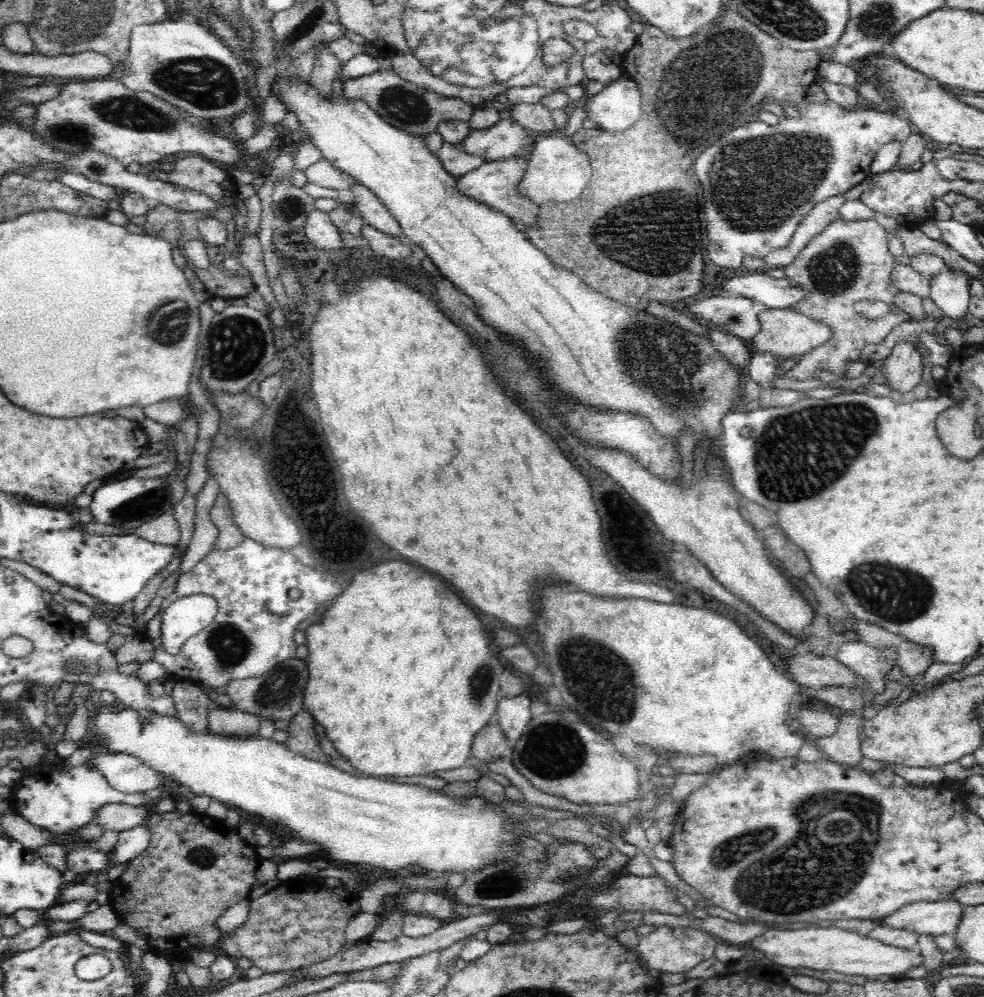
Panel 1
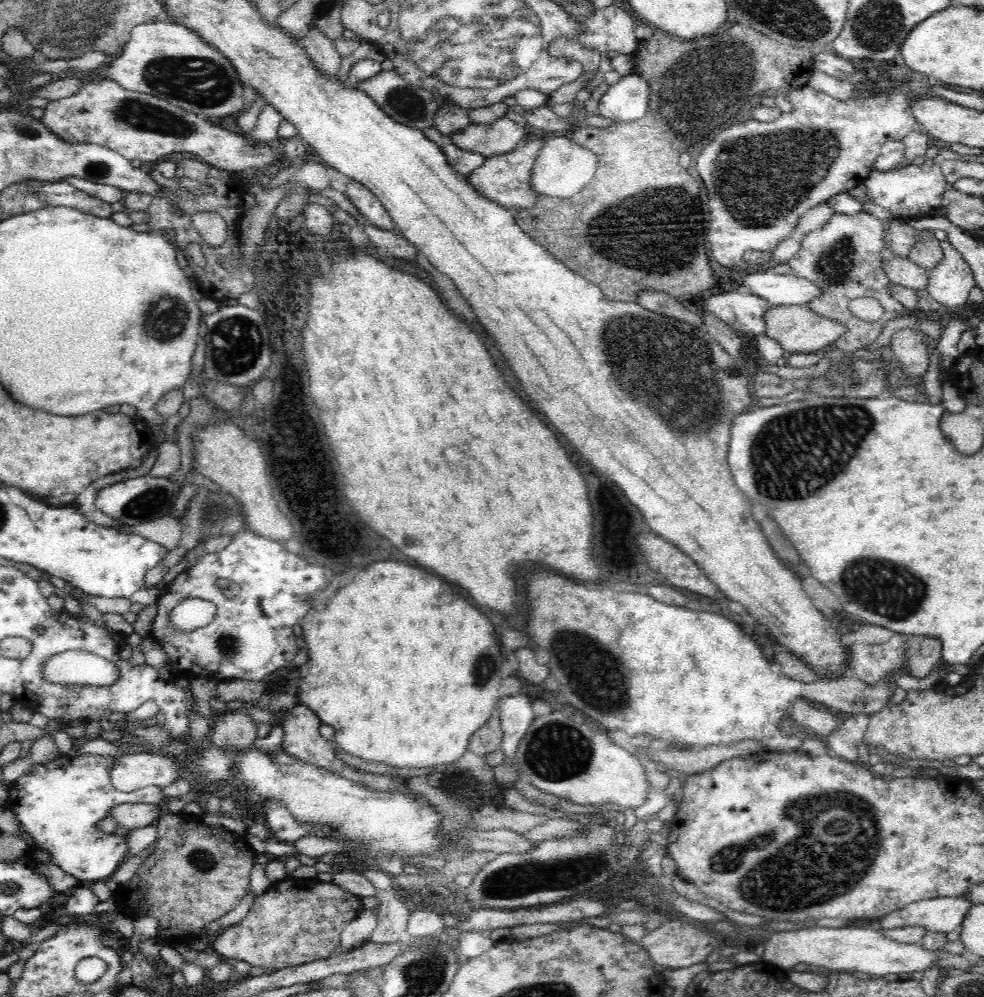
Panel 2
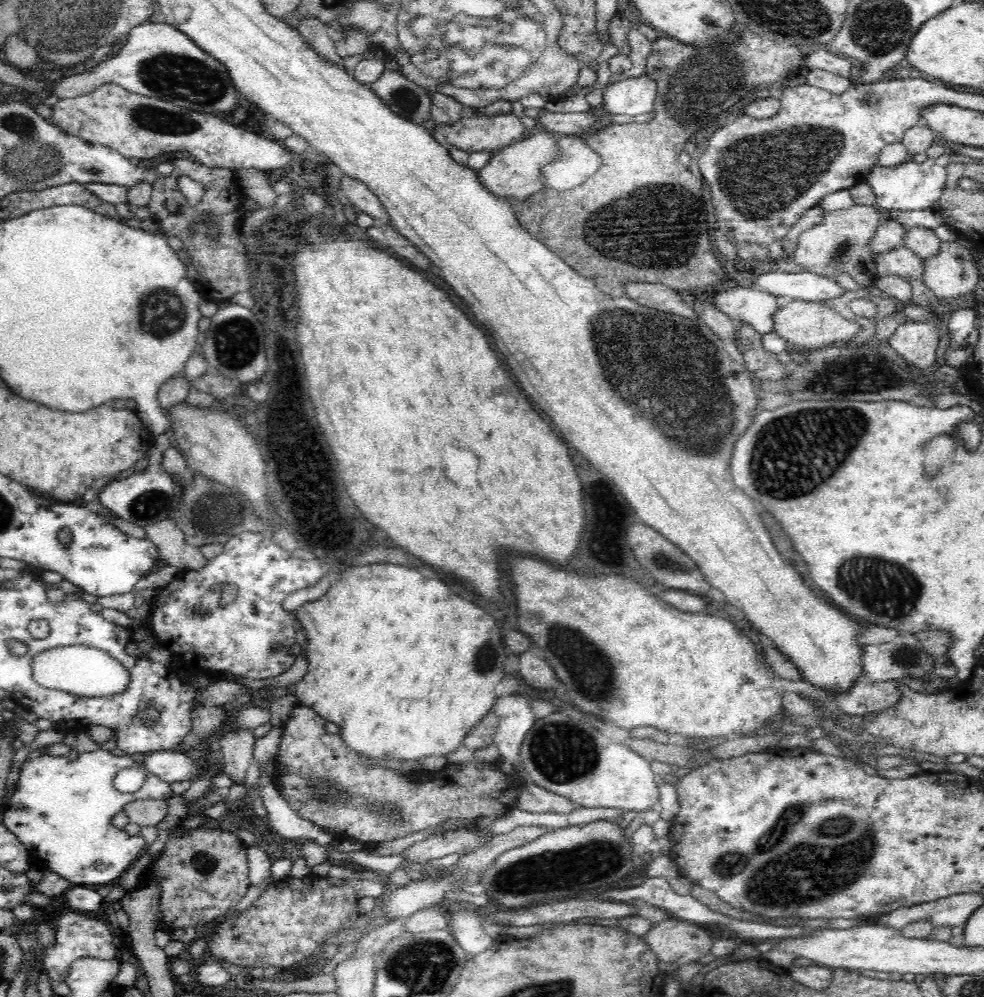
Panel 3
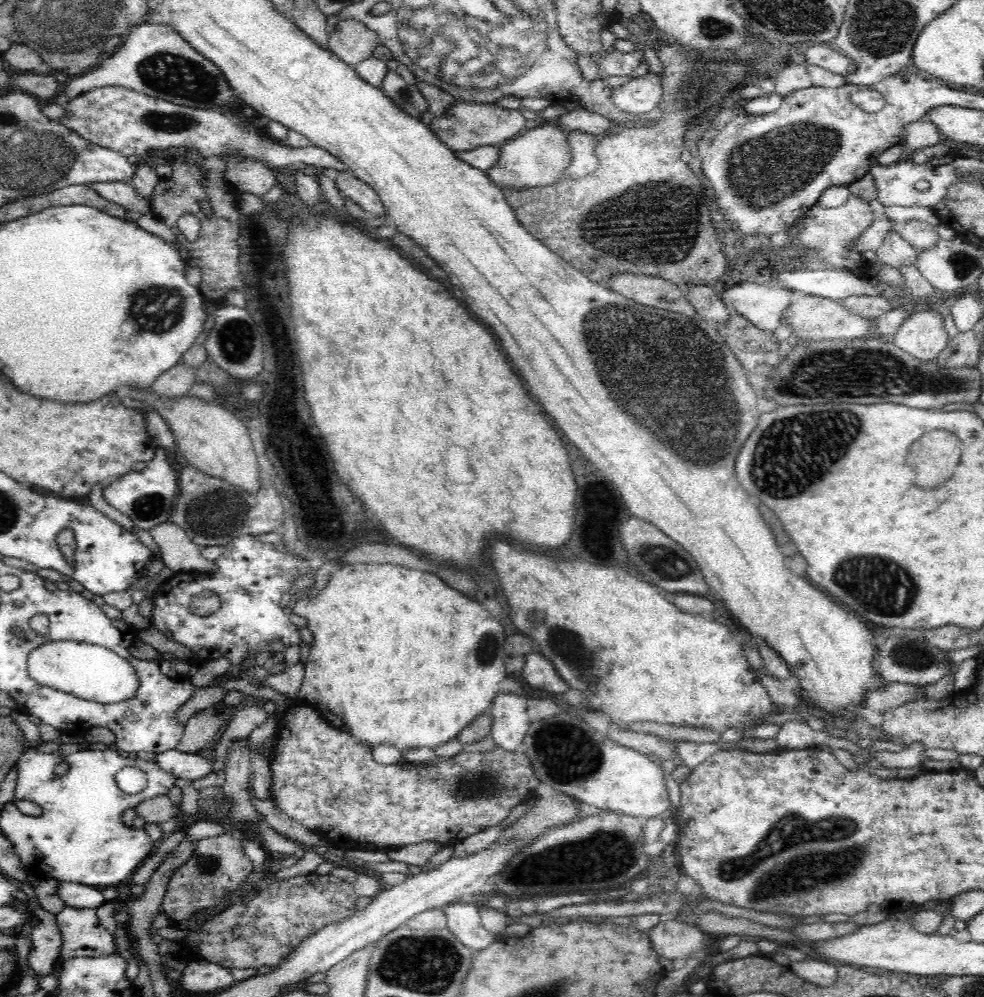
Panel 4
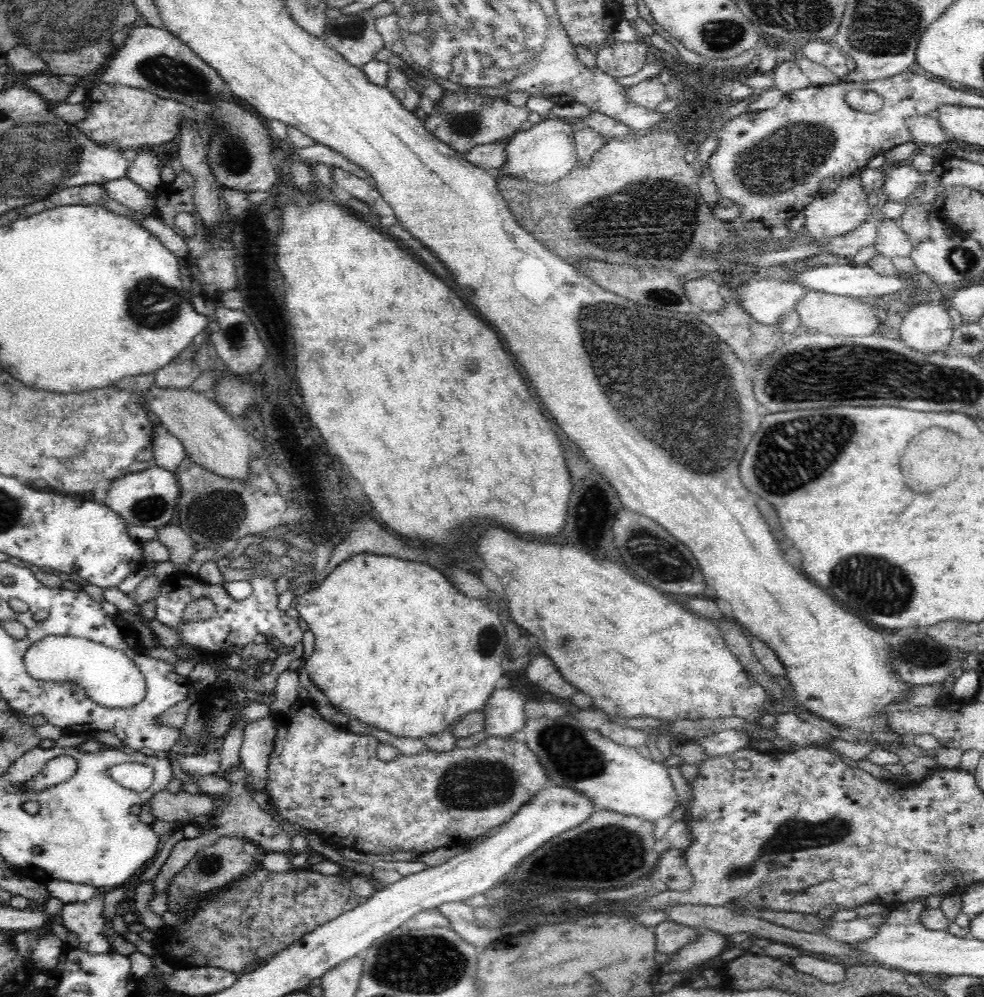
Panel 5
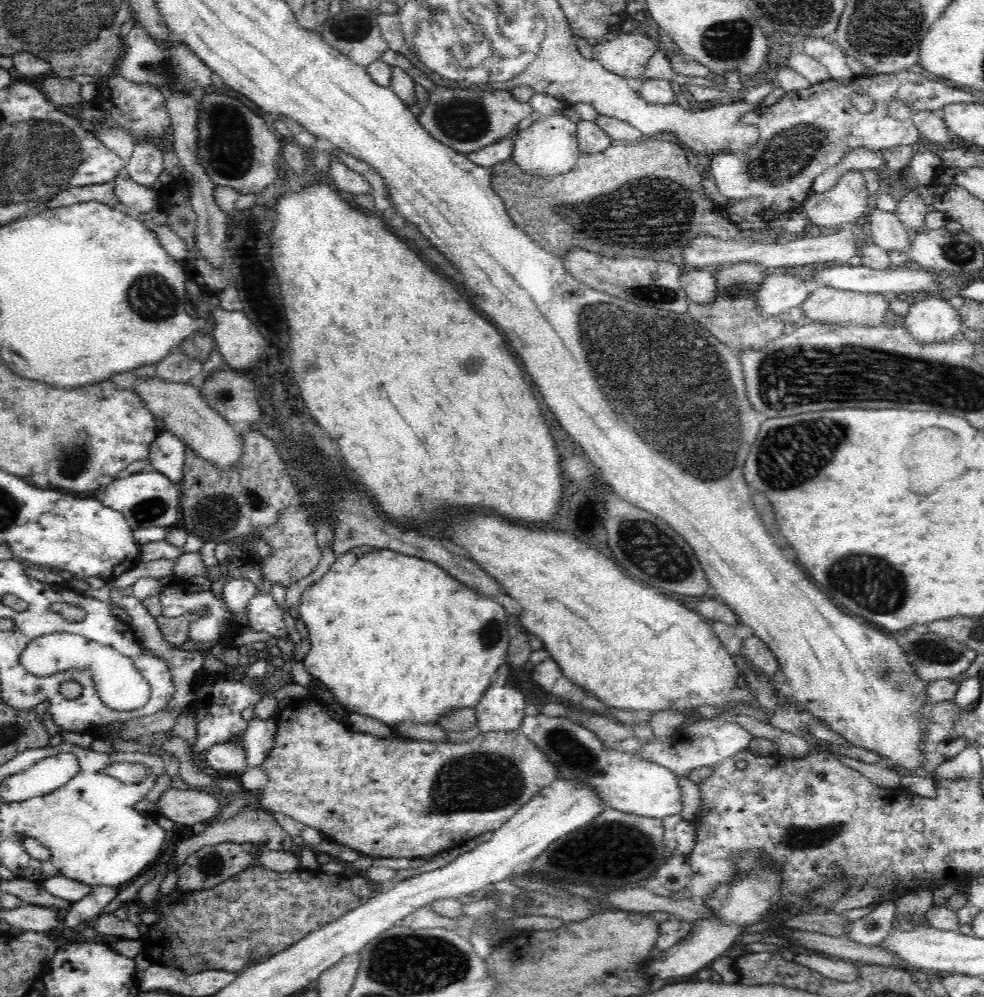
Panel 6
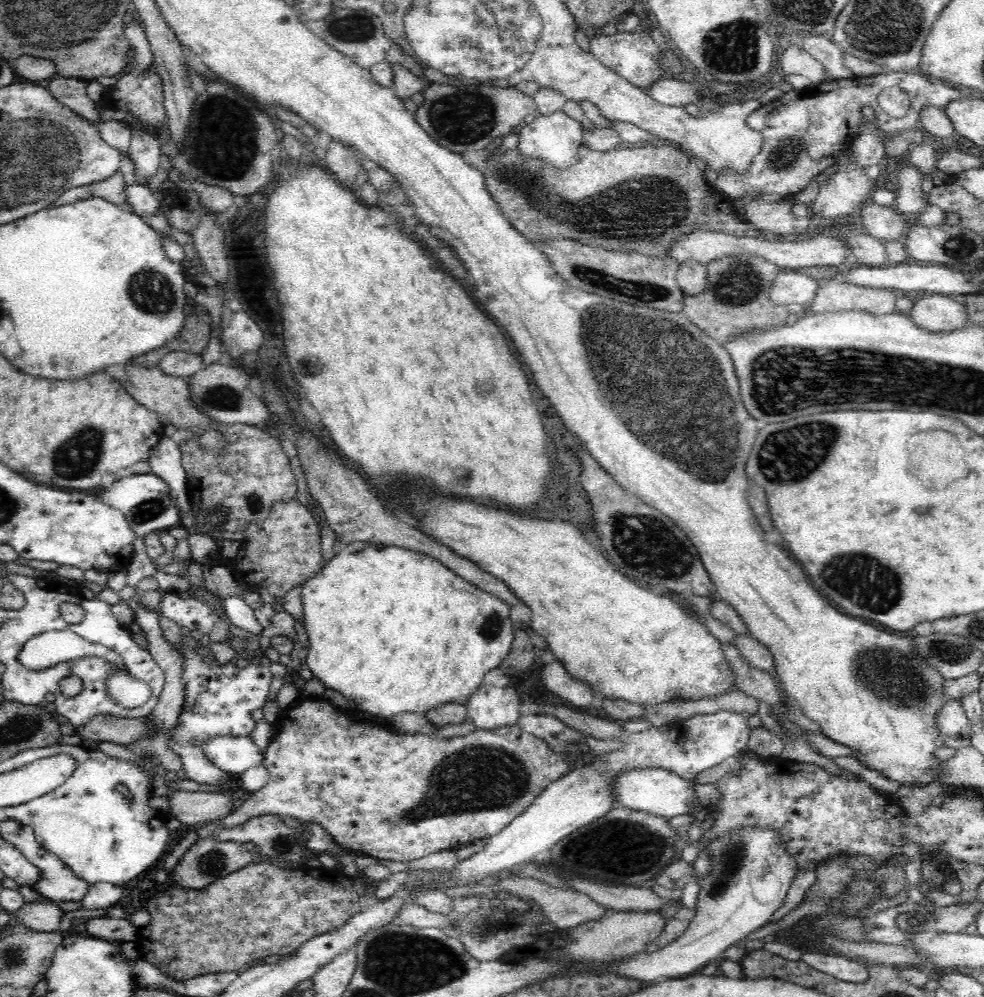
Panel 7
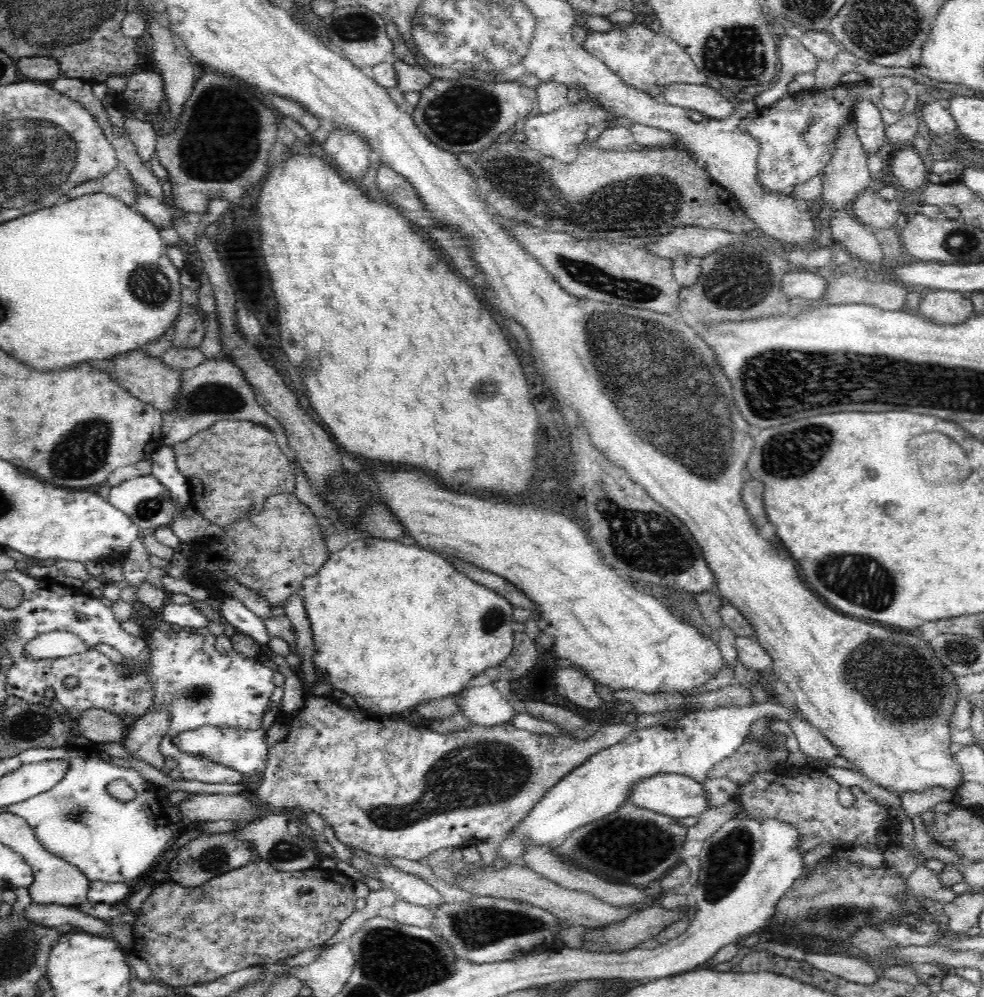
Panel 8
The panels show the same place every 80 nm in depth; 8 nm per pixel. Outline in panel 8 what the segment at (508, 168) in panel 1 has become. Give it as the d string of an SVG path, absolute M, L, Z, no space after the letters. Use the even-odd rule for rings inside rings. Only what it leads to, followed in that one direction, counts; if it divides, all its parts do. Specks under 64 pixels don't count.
M580 102L578 106L564 106L556 112L533 113L524 122L523 131L526 135L526 141L524 142L527 144L526 146L530 147L530 150L550 155L550 157L563 163L571 163L576 159L576 148L586 140L586 128L590 124L598 126L604 120L612 120L612 114L606 112L604 108L600 108L598 104L584 104L584 102Z

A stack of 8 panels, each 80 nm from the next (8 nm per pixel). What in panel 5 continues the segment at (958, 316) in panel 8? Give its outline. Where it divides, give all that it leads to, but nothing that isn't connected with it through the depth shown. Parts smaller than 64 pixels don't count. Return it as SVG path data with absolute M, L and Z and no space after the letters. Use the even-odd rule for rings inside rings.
M927 297L921 305L913 302L902 319L898 339L909 350L931 355L943 353L952 340L952 320L941 302Z

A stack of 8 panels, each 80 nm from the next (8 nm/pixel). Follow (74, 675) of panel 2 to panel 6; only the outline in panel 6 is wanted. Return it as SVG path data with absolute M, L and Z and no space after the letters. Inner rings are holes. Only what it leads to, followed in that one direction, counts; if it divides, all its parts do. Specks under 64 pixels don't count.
M53 632L35 638L22 651L20 662L28 673L38 678L50 678L52 674L67 670L88 670L95 692L102 703L112 710L136 710L144 706L151 696L149 683L128 656L114 647L94 642L79 634Z

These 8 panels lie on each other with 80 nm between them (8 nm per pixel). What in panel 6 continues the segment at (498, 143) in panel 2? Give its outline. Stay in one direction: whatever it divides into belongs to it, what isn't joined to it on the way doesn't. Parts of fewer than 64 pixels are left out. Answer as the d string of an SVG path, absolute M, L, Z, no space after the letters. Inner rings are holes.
M438 86L430 94L428 106L417 116L420 125L436 141L465 155L478 148L495 144L502 139L513 136L517 127L532 114L529 102L517 102L509 91L482 92L482 90L448 89Z

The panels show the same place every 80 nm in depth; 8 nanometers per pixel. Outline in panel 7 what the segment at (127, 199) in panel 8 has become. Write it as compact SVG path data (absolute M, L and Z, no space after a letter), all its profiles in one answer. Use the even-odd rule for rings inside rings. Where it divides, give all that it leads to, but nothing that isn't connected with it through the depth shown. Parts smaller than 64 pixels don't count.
M118 171L116 176L112 175L102 182L93 182L72 188L66 194L62 194L60 198L56 198L54 206L64 206L66 203L76 203L90 198L106 199L108 203L115 205L127 202L126 182L120 173L121 171Z

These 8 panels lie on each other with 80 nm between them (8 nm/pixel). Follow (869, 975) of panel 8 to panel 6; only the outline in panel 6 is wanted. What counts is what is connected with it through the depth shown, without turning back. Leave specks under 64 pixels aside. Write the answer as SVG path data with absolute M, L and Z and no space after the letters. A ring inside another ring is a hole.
M798 954L798 956L796 956L796 962L832 980L852 981L858 978L858 973L856 973L858 969L856 969L854 962L840 958L824 958L820 956Z

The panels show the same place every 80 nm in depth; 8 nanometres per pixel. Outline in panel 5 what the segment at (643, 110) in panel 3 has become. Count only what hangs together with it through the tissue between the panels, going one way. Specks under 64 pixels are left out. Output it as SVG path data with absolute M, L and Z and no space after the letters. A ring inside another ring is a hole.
M652 76L652 78L638 82L638 84L626 87L623 100L631 106L652 111L658 104L665 103L667 100L666 88L658 76Z

